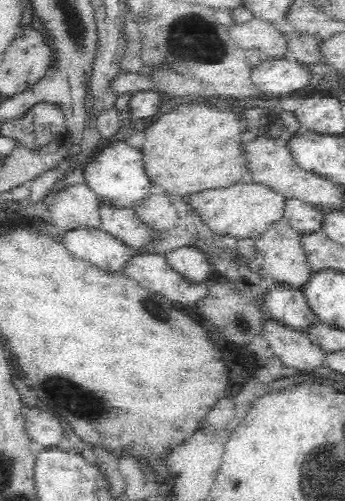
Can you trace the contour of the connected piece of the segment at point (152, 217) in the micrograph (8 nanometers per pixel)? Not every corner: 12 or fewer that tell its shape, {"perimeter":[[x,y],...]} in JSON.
{"perimeter":[[152,192],[137,217],[149,225],[174,224],[170,197]]}

